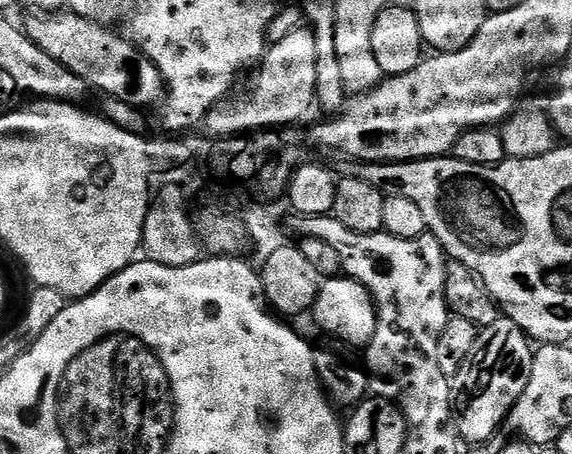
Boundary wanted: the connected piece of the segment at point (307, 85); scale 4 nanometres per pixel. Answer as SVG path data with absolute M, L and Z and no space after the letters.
M299 27L271 44L254 75L250 90L243 97L227 95L206 113L204 130L208 136L233 139L259 131L278 131L281 125L296 124L310 108L315 108L316 39L310 28Z

